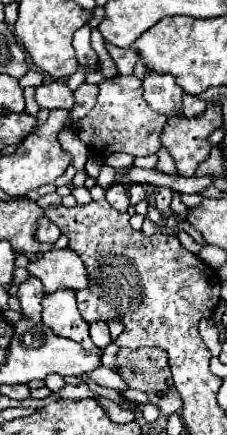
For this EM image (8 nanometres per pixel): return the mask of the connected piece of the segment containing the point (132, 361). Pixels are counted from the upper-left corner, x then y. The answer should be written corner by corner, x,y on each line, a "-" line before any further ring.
124,347
116,353
116,369
118,369
120,377
124,379
124,383
132,389
144,391
148,395
148,401
152,405
156,405
162,415
168,417
180,409
182,401
180,401
180,395
176,395
172,375
168,369
168,357
162,349
158,349
158,347
140,347
140,349

